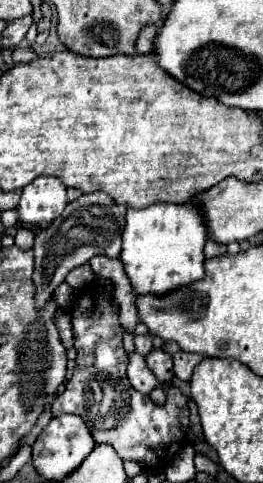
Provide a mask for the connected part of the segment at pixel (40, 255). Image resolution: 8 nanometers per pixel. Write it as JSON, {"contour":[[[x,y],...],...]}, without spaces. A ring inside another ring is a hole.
{"contour":[[[106,193],[82,195],[68,203],[64,213],[56,217],[48,227],[36,231],[34,239],[34,259],[36,259],[36,303],[42,307],[50,299],[52,291],[64,281],[64,277],[78,265],[84,265],[94,255],[108,255],[118,259],[122,249],[122,229],[124,229],[126,207],[116,205]]]}

